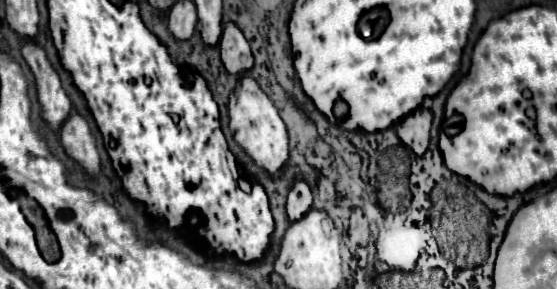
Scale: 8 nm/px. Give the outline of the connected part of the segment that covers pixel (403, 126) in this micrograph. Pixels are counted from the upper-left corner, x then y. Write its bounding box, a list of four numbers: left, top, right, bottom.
[396,108,432,156]

